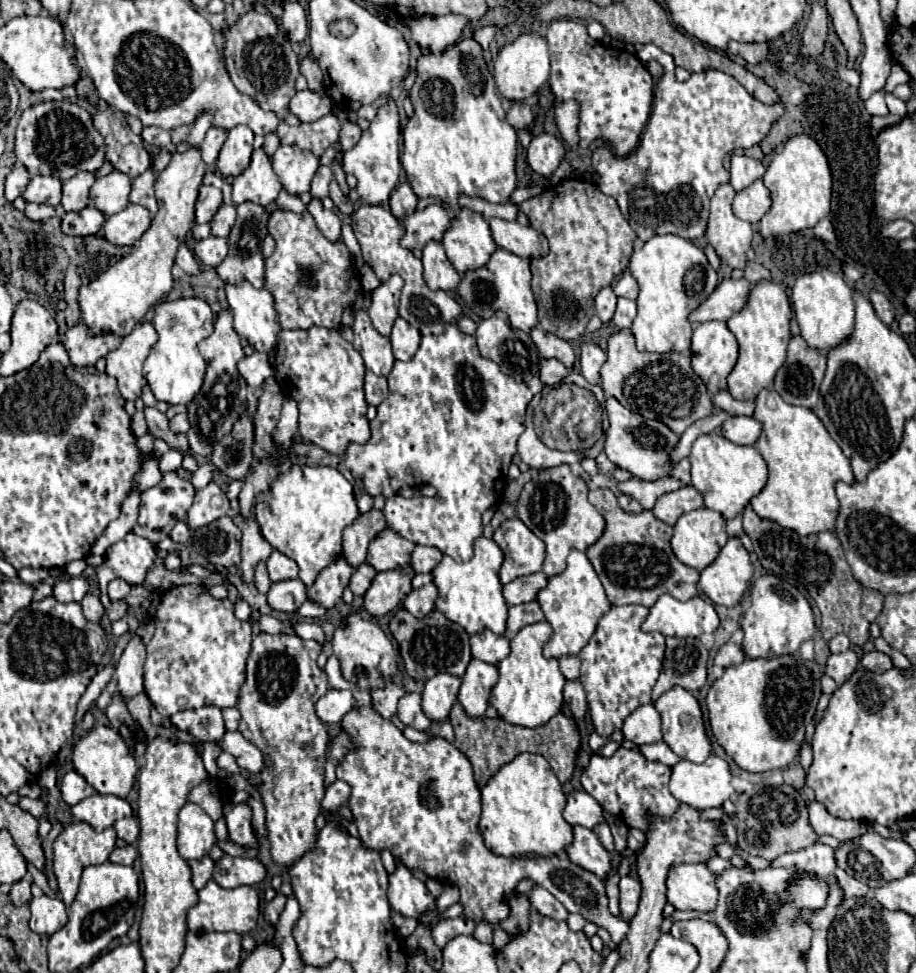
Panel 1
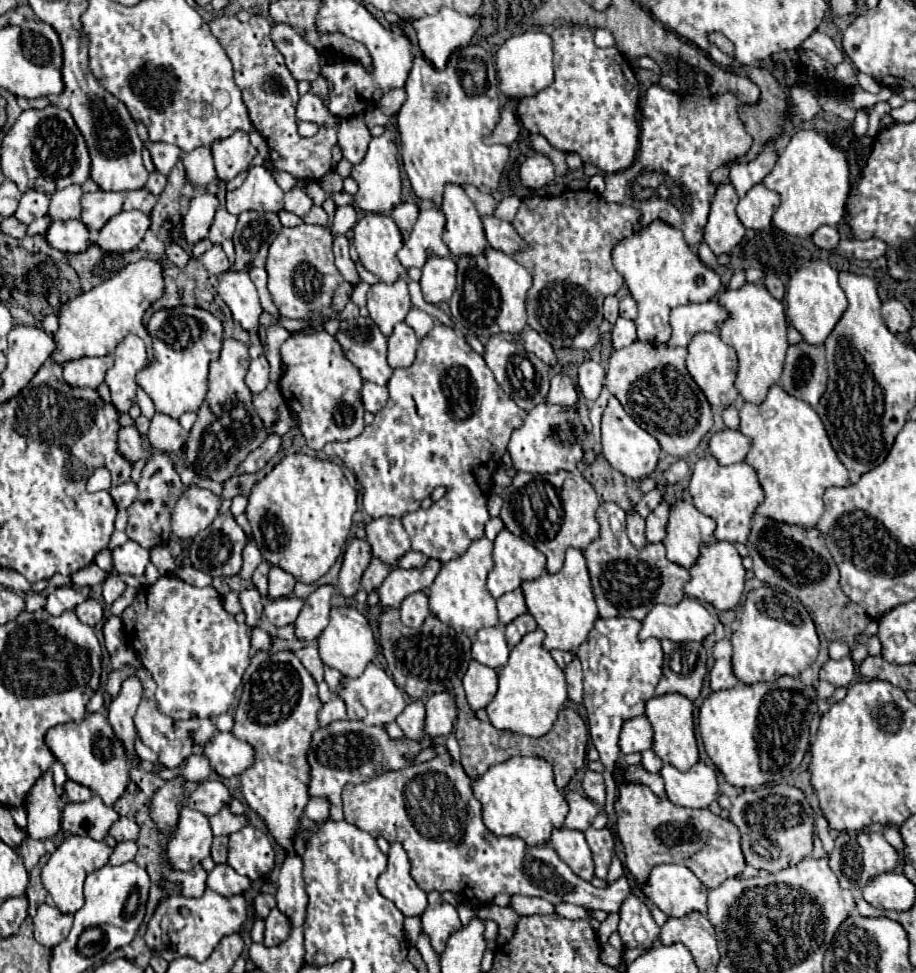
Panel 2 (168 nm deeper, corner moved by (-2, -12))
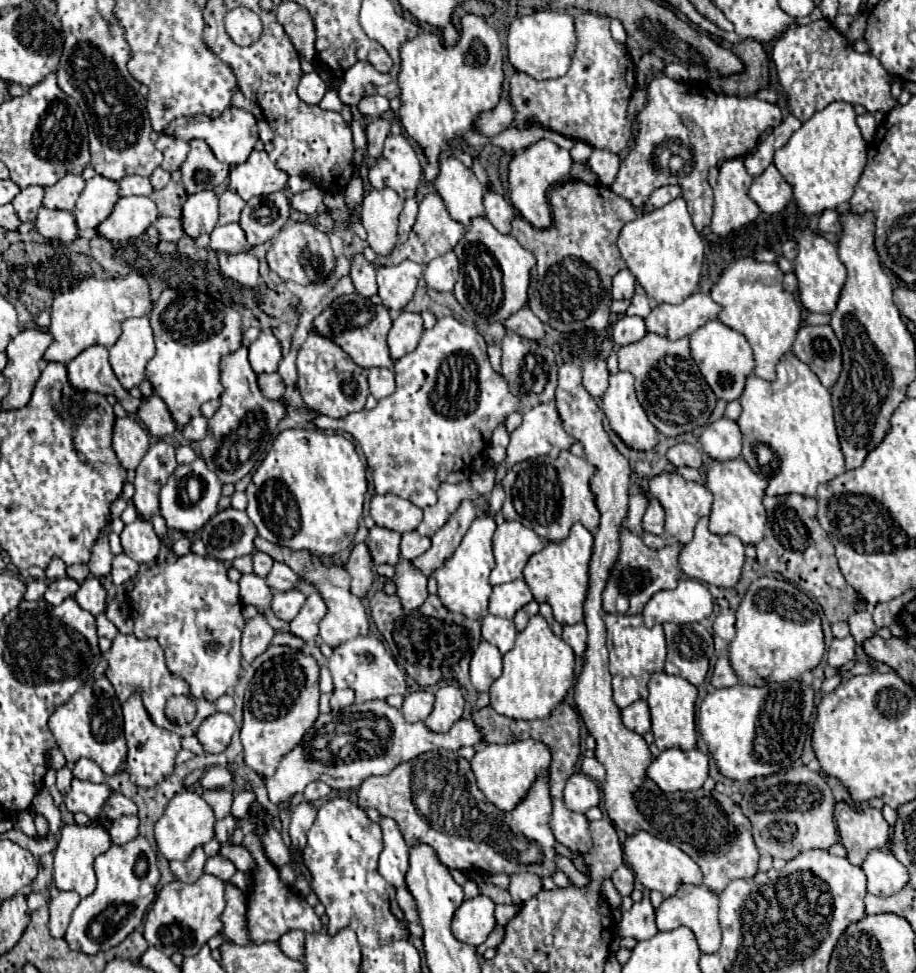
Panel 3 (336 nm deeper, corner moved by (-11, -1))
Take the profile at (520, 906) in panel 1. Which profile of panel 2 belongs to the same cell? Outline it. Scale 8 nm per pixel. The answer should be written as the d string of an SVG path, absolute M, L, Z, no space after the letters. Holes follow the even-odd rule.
M486 905L482 909L478 909L476 913L480 919L492 919L498 923L498 945L508 943L514 933L516 933L516 925L520 921L520 915L512 909L512 907L498 907L498 905Z

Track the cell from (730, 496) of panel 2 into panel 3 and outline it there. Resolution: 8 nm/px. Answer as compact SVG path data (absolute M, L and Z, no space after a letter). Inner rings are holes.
M729 460L729 462L711 462L707 468L707 480L705 486L713 494L713 506L709 516L709 532L713 534L733 534L741 538L741 542L757 544L761 542L765 534L765 522L767 514L763 508L763 496L767 482L763 478L757 478L753 470L743 460Z

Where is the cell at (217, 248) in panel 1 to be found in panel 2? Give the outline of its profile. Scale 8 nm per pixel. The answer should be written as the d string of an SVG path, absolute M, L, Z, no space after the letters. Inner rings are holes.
M214 245L212 249L208 249L208 251L200 257L200 261L204 263L204 267L206 267L212 275L222 275L222 273L226 273L226 271L230 269L230 261L228 261L228 257L226 257L226 253L222 251L220 245Z

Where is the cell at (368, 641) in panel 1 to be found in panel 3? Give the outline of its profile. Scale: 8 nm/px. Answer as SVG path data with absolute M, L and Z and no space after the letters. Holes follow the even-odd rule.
M261 536L254 539L254 546L257 550L269 554L275 562L287 564L301 580L309 582L319 592L319 596L327 604L327 614L319 622L321 638L323 638L325 644L329 644L333 648L333 646L337 646L337 642L343 642L345 638L355 638L357 634L367 634L369 632L369 616L363 608L363 602L349 592L349 580L351 578L349 578L349 572L343 564L325 566L321 556L317 556L309 550L291 550L287 546L279 546L279 544L273 544L269 540L263 540Z

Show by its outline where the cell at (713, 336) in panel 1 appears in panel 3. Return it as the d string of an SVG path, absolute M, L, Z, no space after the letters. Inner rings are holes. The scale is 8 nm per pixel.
M709 320L705 326L697 328L689 336L689 342L691 342L691 356L693 356L695 364L699 366L703 378L707 380L711 390L715 392L715 396L719 400L725 400L725 402L737 400L745 388L745 378L755 368L753 352L751 352L747 338L743 334L731 330L729 326L717 322L717 320Z

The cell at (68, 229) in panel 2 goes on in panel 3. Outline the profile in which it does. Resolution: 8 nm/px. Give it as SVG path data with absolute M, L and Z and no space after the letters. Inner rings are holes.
M41 208L35 218L35 230L49 240L73 242L77 238L75 218L71 212L63 212L63 210Z

